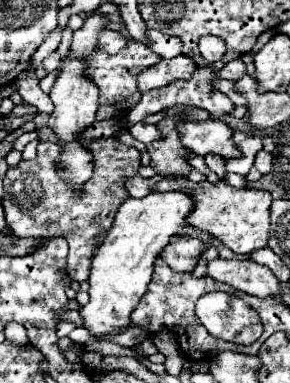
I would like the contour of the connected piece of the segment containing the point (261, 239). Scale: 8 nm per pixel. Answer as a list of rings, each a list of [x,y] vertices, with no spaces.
[[[165,177],[163,181],[159,181],[153,191],[189,191],[191,197],[195,199],[195,209],[191,211],[191,215],[185,219],[185,223],[199,227],[203,231],[209,231],[211,235],[215,235],[225,247],[229,247],[235,253],[241,255],[249,255],[255,249],[267,247],[269,245],[269,227],[271,227],[271,203],[273,197],[269,191],[261,191],[261,189],[231,189],[227,187],[225,181],[221,183],[209,183],[209,181],[201,181],[201,183],[191,183],[185,177]]]

